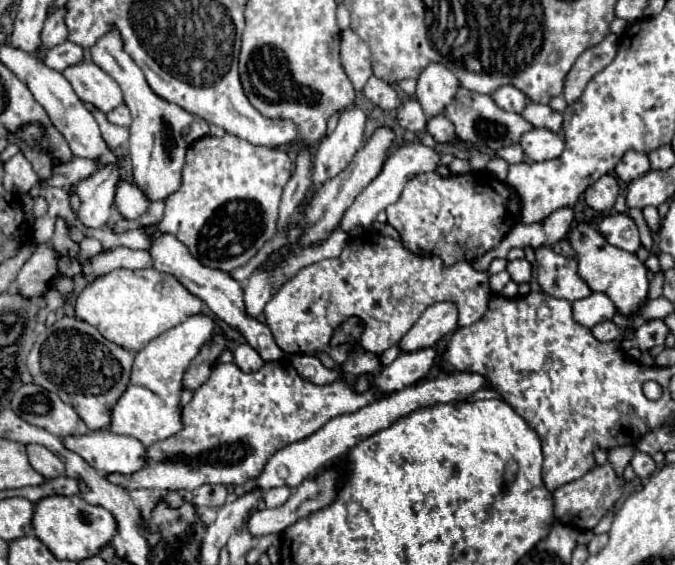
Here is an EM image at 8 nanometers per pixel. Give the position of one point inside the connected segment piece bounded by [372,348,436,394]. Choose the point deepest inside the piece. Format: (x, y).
(409, 367)

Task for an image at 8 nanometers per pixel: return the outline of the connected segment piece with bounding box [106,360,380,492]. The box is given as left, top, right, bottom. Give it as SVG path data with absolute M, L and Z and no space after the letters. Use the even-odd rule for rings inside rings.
M288 360L266 362L266 364L264 364L260 370L256 370L256 372L242 372L236 364L218 364L218 366L212 370L212 376L208 378L208 382L202 384L202 386L194 392L190 404L186 404L186 406L182 408L182 426L184 426L182 432L176 432L174 436L170 436L170 438L166 438L166 440L162 440L162 442L158 442L158 444L152 444L152 446L146 450L146 468L140 468L138 472L130 474L130 476L126 476L126 474L108 474L106 478L108 478L112 484L118 484L118 486L122 486L122 488L126 488L126 490L140 490L140 488L144 488L144 490L170 490L170 488L174 488L174 492L178 492L178 490L192 492L194 488L198 488L198 486L202 486L202 484L220 484L220 482L244 484L246 480L254 480L254 476L258 476L258 472L262 472L262 468L266 466L266 460L270 460L270 456L274 456L274 452L282 450L284 446L288 446L288 444L292 444L292 442L300 442L300 440L308 438L310 434L314 434L316 430L320 430L330 418L336 418L336 416L342 416L342 414L352 414L352 412L360 410L362 406L374 402L376 398L380 398L380 396L374 394L372 390L368 390L366 394L354 392L342 378L338 378L336 382L326 384L326 386L316 386L316 384L312 384L312 382L304 382Z

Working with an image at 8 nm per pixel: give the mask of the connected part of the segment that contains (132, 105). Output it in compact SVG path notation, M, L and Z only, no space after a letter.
M110 28L110 32L106 32L106 36L102 36L90 48L90 58L94 64L98 64L106 74L110 74L118 82L124 94L124 104L128 106L134 118L130 126L130 158L134 168L134 182L144 190L144 194L150 200L168 198L180 186L180 170L184 166L184 156L188 148L182 130L194 122L194 116L184 108L166 102L164 98L156 96L150 90L142 70L124 52L122 36L118 28Z

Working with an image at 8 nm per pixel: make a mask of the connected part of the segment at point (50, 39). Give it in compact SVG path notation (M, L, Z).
M66 6L58 8L54 14L48 16L48 20L44 24L44 30L42 30L42 44L46 48L54 48L68 38L64 16L66 16Z

